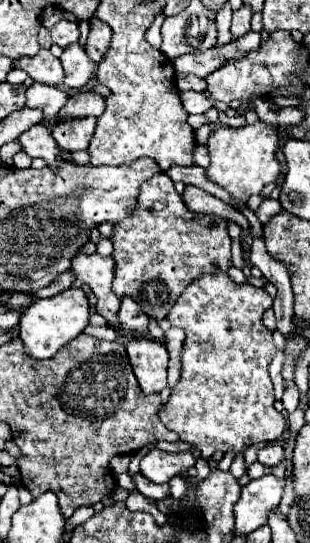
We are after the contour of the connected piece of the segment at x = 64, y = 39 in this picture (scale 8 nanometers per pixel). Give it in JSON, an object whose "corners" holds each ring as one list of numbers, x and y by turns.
{"corners":[[61,19,53,29,51,29,51,39,59,47,67,47,69,43,75,43,79,39,79,27,77,23,71,23,67,19]]}

